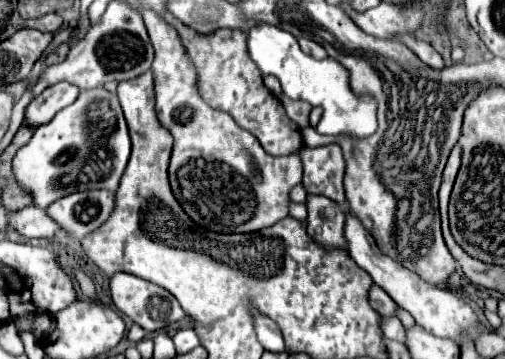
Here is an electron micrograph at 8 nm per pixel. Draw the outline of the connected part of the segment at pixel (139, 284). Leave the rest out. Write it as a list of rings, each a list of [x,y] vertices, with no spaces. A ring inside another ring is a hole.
[[[116,273],[110,279],[110,295],[112,295],[114,305],[124,315],[128,315],[134,323],[138,323],[140,327],[144,327],[148,333],[154,333],[154,331],[166,327],[168,323],[180,321],[186,315],[184,309],[180,307],[180,303],[176,301],[176,297],[172,293],[168,293],[166,289],[162,289],[156,283],[150,283],[146,279],[140,279],[136,275],[130,275],[130,273]],[[164,311],[166,311],[166,323],[164,323]]]

